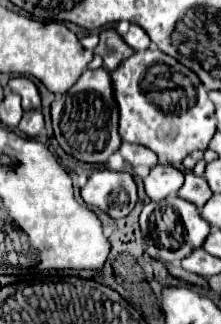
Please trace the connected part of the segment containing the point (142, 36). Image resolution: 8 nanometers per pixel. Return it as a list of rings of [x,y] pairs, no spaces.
[[[132,24],[130,30],[128,30],[126,34],[122,34],[122,38],[124,38],[124,42],[126,42],[130,48],[134,48],[136,52],[142,52],[142,50],[150,48],[150,38],[148,38],[148,34],[146,34],[140,26],[136,26],[136,24]]]

